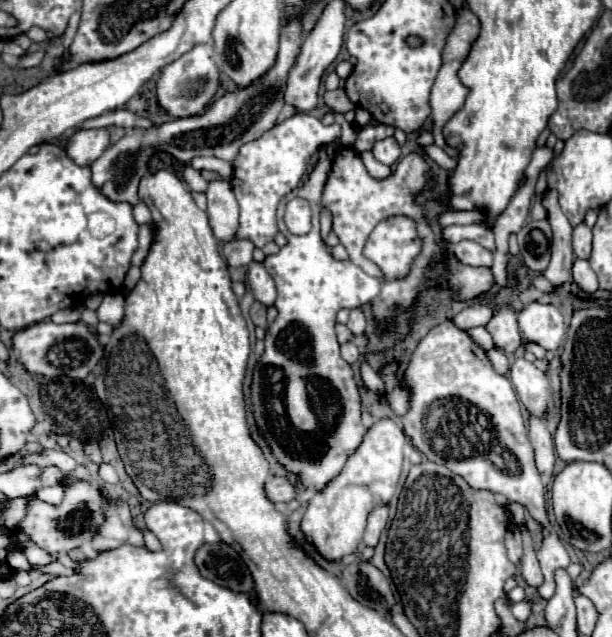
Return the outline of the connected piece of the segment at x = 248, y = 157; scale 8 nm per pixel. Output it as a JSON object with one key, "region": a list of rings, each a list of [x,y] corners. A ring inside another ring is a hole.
{"region":[[[294,114],[272,130],[264,132],[258,140],[252,140],[240,148],[238,158],[232,162],[234,176],[232,188],[240,204],[240,228],[238,238],[248,238],[256,248],[272,242],[278,234],[276,208],[282,196],[294,190],[304,172],[310,156],[324,144],[332,144],[340,138],[340,124],[324,126],[318,118],[310,114]]]}

